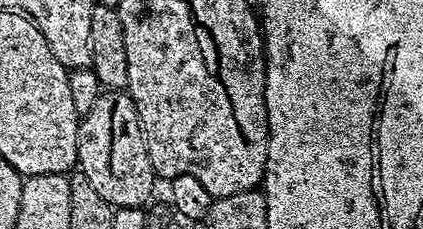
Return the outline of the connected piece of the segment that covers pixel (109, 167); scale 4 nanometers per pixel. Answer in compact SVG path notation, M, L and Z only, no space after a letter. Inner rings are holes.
M106 90L92 102L92 110L81 117L78 125L78 162L77 167L92 182L96 194L104 198L114 208L141 208L147 202L154 188L156 177L154 168L146 153L146 140L142 137L142 127L138 124L138 115L134 103L126 90Z

